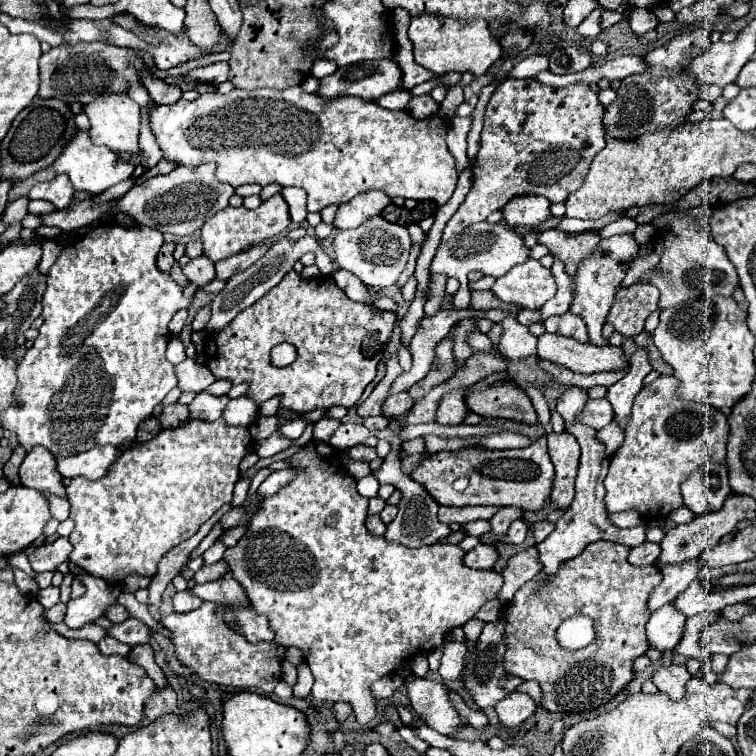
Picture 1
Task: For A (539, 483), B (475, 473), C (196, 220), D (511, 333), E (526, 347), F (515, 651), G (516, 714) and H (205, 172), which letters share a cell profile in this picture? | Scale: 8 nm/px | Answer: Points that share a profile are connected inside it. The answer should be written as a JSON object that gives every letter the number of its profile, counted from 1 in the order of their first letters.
{"A":1,"B":1,"C":2,"D":3,"E":3,"F":4,"G":5,"H":2}

